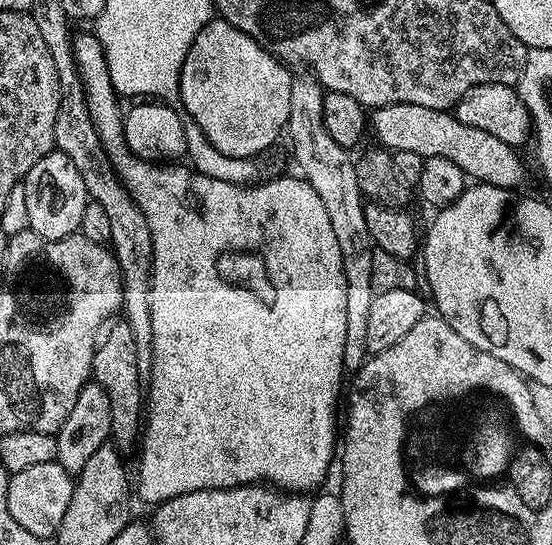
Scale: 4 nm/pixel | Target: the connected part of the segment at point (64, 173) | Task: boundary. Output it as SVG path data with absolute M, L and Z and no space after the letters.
M57 150L45 154L45 158L41 158L33 170L29 170L22 184L25 188L26 209L29 210L30 231L41 234L41 238L46 240L60 240L79 232L89 197L81 174L77 174L77 166L73 166L65 154Z

